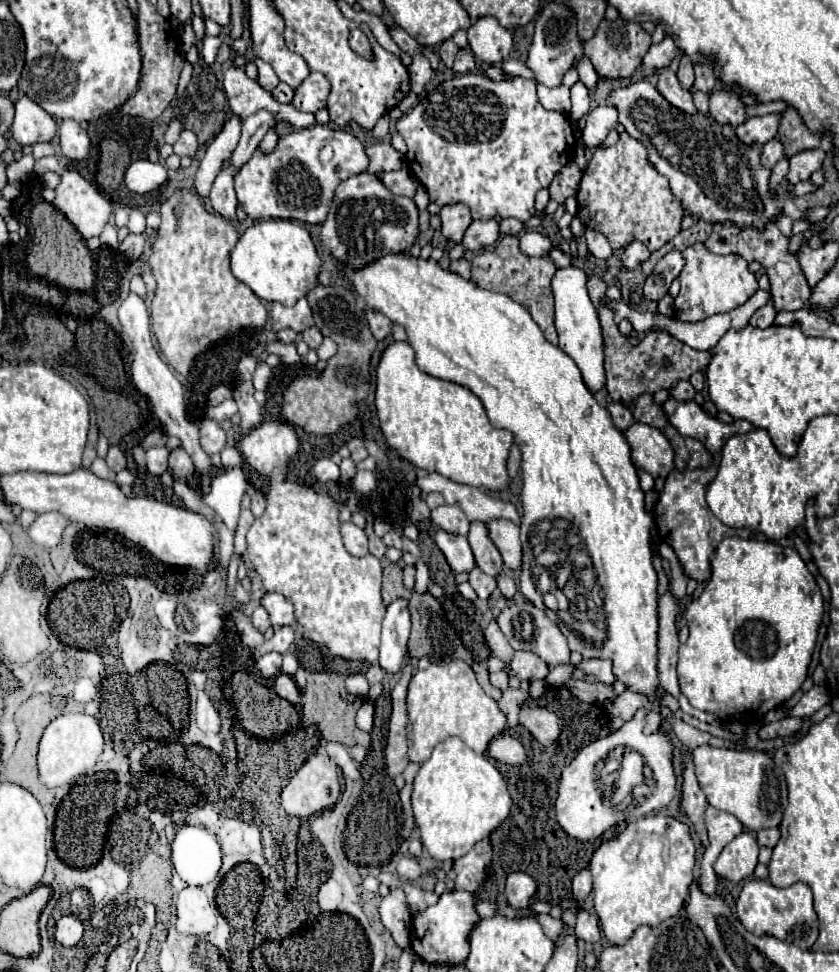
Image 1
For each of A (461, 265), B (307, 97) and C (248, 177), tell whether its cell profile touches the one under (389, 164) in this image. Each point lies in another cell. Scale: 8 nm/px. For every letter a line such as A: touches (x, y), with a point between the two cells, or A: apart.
A: apart
B: apart
C: touches (367, 157)

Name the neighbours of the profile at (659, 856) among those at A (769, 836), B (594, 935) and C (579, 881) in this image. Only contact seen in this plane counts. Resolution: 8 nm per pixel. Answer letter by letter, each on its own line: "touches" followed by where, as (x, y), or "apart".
A: apart
B: touches (598, 920)
C: touches (592, 882)

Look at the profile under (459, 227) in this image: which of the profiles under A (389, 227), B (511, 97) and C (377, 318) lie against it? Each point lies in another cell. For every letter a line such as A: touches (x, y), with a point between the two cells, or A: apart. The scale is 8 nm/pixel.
A: apart
B: touches (461, 203)
C: apart

